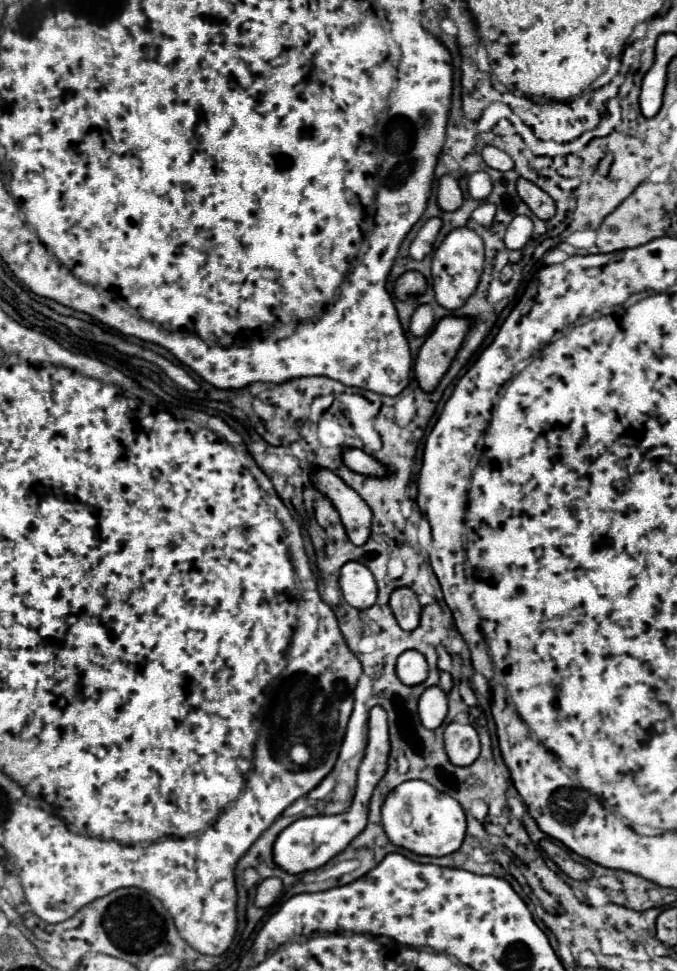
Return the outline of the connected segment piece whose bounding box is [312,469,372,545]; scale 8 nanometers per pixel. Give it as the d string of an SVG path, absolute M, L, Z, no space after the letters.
M318 469L312 475L312 483L338 509L350 541L354 545L364 545L370 537L372 525L372 511L368 503L352 487L348 487L336 473L328 469Z

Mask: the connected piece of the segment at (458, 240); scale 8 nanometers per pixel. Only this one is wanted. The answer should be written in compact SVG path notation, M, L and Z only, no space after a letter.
M468 227L454 229L446 235L442 245L434 251L432 257L432 287L436 301L444 309L458 309L466 303L466 299L476 291L484 267L484 243L482 239Z

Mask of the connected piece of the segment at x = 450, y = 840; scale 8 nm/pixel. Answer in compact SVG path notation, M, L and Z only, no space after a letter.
M404 781L390 791L382 803L382 825L392 845L404 847L416 855L444 857L462 845L466 833L466 815L456 799L440 793L426 781Z

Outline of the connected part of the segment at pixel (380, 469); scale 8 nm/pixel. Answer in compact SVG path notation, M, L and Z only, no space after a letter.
M344 449L342 453L342 461L348 469L356 471L356 473L364 473L364 475L372 475L372 473L384 473L384 465L378 463L372 455L364 453L362 449Z

